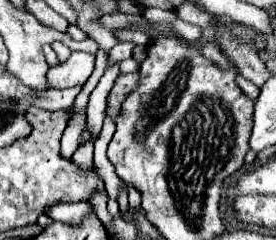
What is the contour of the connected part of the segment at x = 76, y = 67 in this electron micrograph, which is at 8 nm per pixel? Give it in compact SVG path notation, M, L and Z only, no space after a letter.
M73 51L65 63L49 69L49 73L47 73L49 87L65 89L65 87L83 85L89 79L89 75L93 73L93 65L95 65L95 55L83 53L83 51Z

